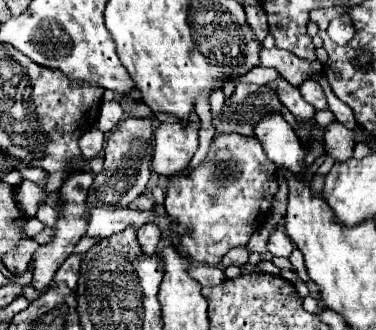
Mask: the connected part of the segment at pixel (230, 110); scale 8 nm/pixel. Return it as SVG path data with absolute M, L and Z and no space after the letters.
M238 84L234 94L226 100L222 116L214 120L218 132L238 132L244 136L254 136L256 124L264 116L282 114L282 102L278 92L270 86Z

